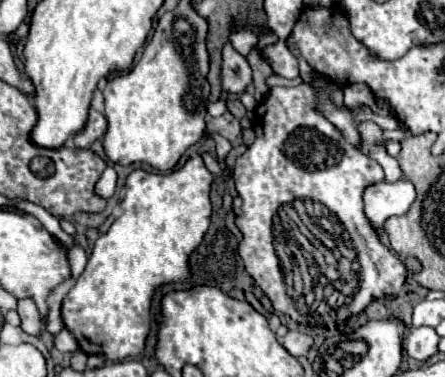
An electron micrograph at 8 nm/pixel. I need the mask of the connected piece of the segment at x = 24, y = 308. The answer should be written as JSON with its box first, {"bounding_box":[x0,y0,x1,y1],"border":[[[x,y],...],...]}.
{"bounding_box":[17,297,41,335],"border":[[[31,297],[19,299],[17,313],[21,315],[21,329],[25,333],[39,335],[39,331],[41,331],[41,315],[39,315],[39,309],[37,309],[37,305],[35,305],[35,301]]]}

